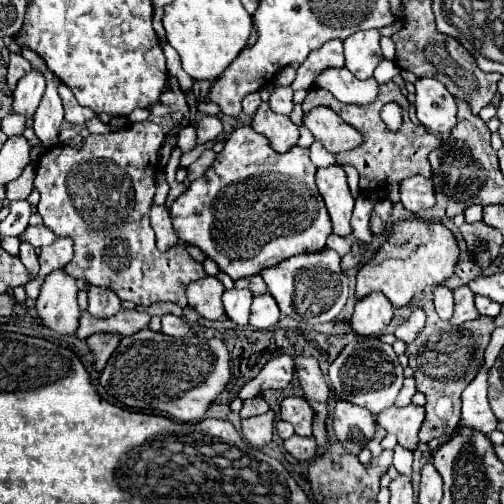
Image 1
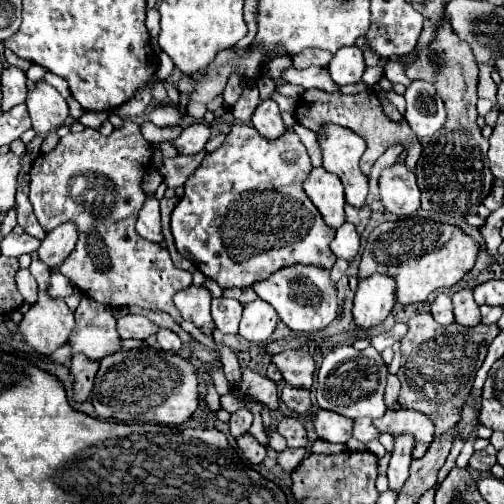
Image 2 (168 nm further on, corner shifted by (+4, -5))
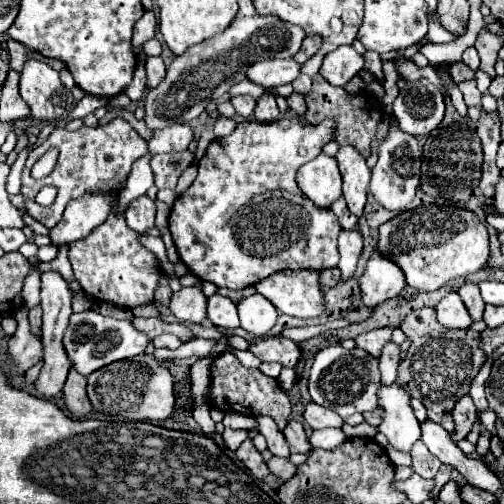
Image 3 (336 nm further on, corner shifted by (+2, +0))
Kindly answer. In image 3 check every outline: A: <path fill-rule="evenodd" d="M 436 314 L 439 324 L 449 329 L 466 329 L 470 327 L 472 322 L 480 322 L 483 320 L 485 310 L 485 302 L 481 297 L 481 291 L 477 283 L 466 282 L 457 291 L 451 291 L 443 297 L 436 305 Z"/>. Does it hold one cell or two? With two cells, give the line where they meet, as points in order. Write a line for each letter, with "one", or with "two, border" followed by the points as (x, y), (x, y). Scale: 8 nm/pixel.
A: two, border (457, 291), (457, 295), (473, 321)

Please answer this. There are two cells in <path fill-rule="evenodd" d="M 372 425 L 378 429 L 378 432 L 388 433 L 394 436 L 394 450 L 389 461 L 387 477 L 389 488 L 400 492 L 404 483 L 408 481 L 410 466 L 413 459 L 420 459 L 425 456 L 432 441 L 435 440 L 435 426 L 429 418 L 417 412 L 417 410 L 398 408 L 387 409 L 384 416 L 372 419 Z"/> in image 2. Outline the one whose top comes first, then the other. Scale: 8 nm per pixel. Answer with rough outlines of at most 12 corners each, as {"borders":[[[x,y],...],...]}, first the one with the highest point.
{"borders":[[[387,409],[372,419],[378,432],[413,434],[413,459],[435,440],[434,423],[417,410]],[[413,434],[394,438],[387,477],[400,492],[408,481],[415,445]]]}

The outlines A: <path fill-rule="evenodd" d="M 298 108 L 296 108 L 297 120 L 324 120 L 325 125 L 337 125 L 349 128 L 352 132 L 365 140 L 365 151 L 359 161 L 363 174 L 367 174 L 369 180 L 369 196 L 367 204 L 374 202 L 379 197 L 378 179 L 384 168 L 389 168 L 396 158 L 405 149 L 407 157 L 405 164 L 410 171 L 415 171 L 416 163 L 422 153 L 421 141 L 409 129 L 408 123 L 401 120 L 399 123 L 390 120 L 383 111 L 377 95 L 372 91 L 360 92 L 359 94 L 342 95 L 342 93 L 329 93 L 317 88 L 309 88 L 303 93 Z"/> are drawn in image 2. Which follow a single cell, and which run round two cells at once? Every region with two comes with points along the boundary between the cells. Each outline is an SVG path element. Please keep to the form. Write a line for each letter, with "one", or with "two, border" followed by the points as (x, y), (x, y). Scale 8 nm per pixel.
A: two, border (405, 148), (400, 143), (390, 145), (373, 162), (369, 174)

